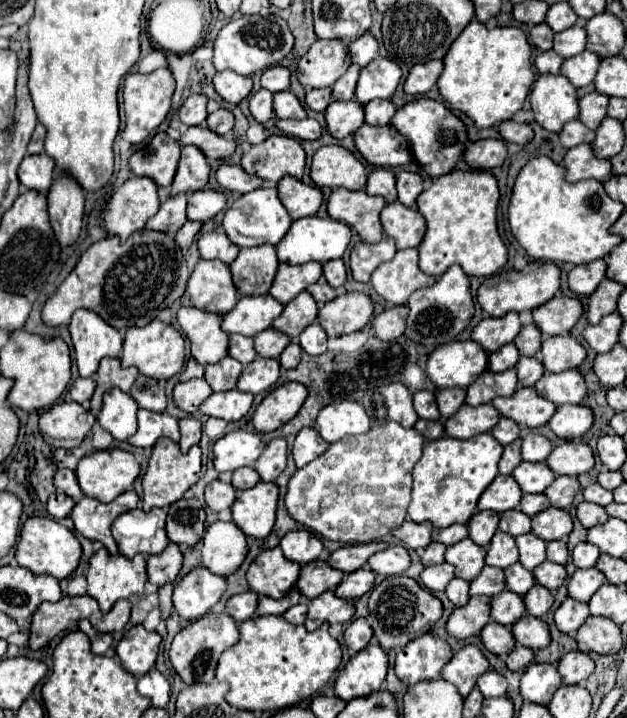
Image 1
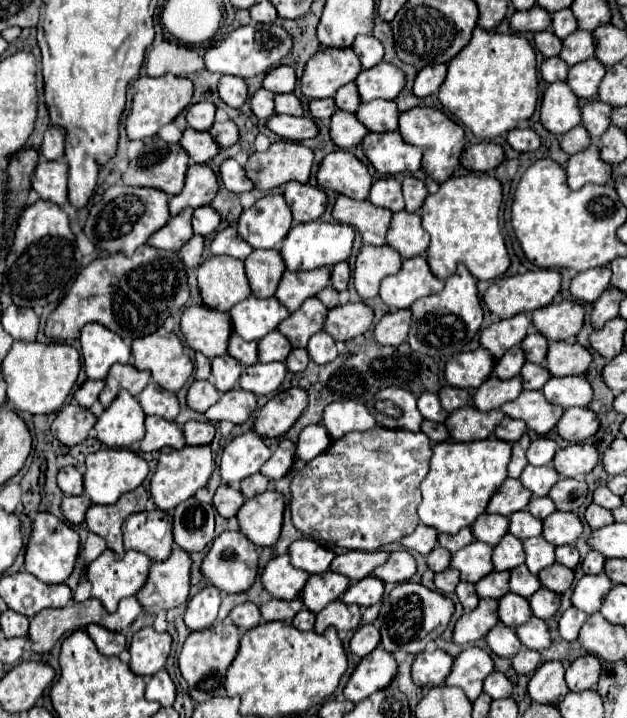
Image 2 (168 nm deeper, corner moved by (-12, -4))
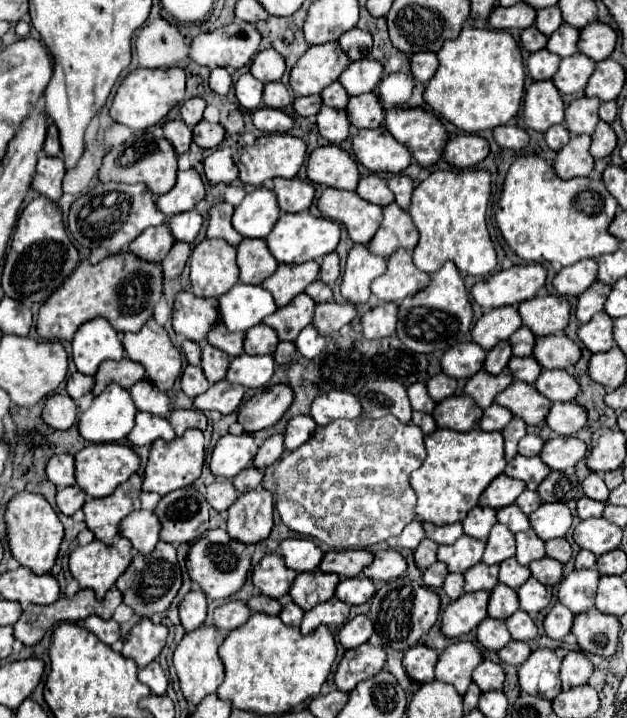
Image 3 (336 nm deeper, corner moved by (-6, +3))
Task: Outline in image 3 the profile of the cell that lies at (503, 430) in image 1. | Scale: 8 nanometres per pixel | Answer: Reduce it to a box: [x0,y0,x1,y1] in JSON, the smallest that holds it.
[480,403,514,431]

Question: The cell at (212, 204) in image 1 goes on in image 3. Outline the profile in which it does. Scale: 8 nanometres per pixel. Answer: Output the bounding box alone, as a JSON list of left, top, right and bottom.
[170,209,202,243]

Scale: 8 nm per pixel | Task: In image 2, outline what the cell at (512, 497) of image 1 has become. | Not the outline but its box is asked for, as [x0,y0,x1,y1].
[486,478,532,516]

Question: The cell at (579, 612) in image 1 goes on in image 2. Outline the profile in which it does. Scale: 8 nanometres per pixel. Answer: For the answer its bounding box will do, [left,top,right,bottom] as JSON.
[558,606,588,642]

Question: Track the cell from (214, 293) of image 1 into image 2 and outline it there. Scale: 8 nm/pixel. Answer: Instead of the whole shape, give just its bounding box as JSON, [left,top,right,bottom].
[198,256,252,312]

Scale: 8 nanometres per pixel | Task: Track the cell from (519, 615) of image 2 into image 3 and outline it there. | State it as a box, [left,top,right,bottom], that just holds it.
[488,583,520,619]

